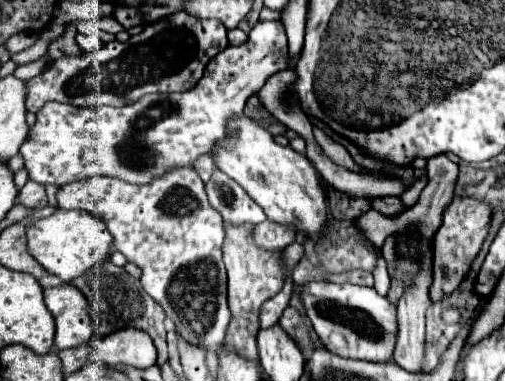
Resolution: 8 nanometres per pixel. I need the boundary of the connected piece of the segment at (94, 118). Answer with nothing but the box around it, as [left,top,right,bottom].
[20,21,286,186]

